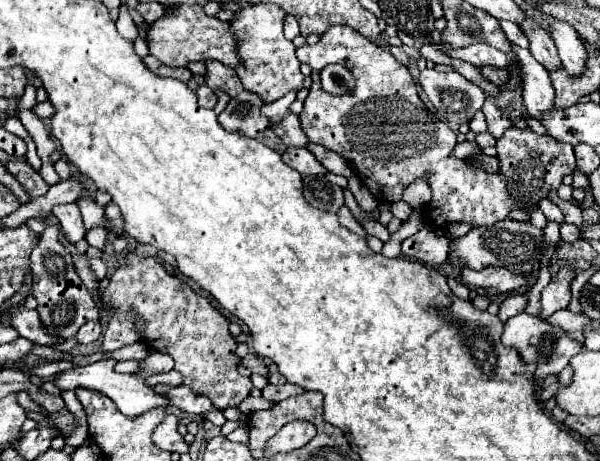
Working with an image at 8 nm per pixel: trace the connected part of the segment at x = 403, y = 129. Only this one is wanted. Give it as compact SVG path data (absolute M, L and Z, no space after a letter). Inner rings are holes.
M334 25L316 45L304 43L298 47L296 55L312 67L312 87L298 115L302 131L312 143L344 157L378 201L394 203L412 181L428 173L432 201L428 203L426 217L434 227L446 227L450 223L490 227L504 221L510 211L528 207L510 195L504 175L486 173L452 155L456 133L426 109L406 65L398 63L388 51L382 51L352 27ZM330 63L346 65L356 75L354 93L334 97L322 91L318 77Z

